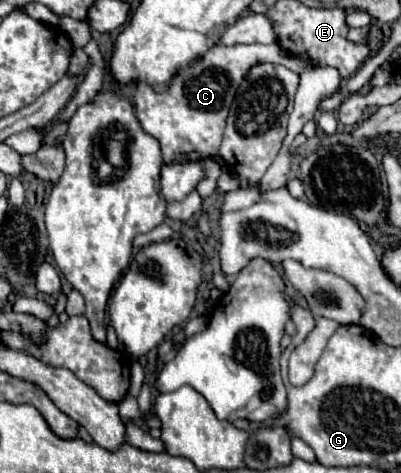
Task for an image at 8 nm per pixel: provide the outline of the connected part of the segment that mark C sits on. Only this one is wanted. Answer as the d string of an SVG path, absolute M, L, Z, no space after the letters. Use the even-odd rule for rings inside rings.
M215 44L201 62L183 68L171 82L169 90L163 94L155 94L149 86L139 84L135 90L135 116L143 132L151 134L161 144L163 164L175 162L191 162L191 160L205 160L219 154L219 146L223 140L225 120L229 114L229 106L235 98L237 86L241 84L247 70L259 62L281 64L297 74L315 68L317 64L311 58L299 58L283 54L279 44L235 44L223 46Z

